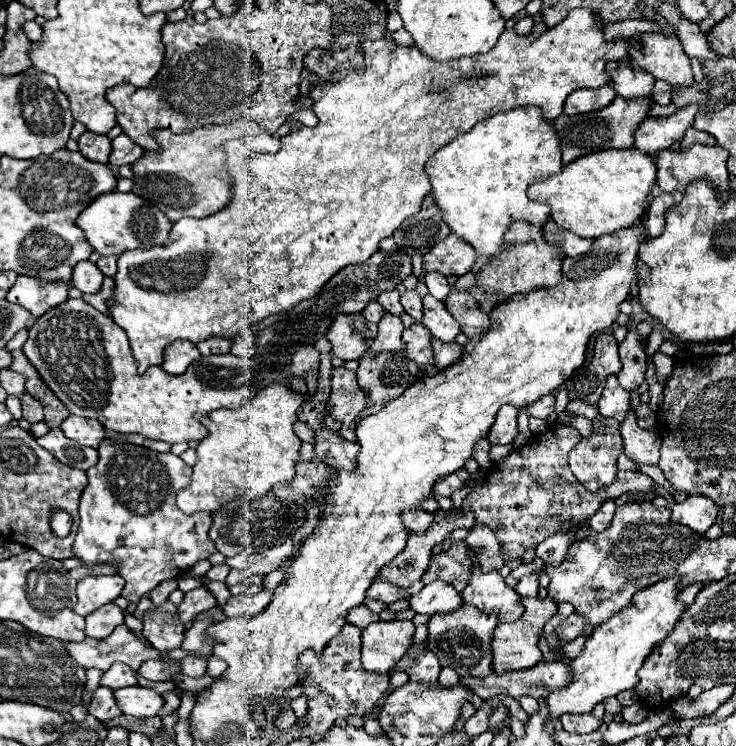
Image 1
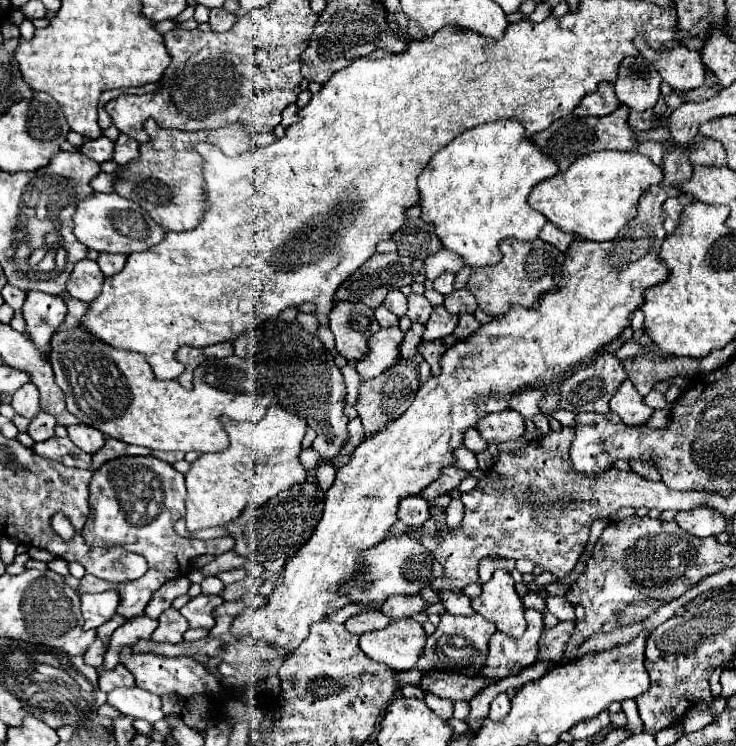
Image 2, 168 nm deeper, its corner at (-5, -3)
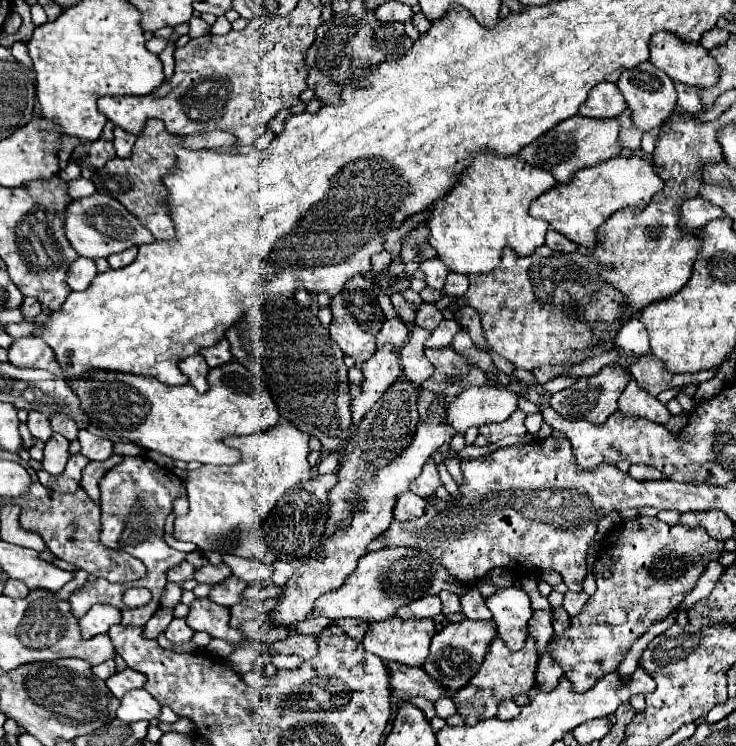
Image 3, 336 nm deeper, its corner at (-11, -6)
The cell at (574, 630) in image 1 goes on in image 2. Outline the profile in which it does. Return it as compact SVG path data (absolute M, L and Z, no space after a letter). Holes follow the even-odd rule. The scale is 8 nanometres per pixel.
M558 622L552 628L546 628L538 642L538 660L540 662L560 662L564 654L566 640L574 632L574 622Z

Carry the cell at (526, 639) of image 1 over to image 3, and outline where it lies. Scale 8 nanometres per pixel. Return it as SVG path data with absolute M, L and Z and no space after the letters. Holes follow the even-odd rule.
M496 637L492 641L488 657L484 659L478 673L472 677L472 681L466 687L456 691L456 695L452 697L458 713L464 717L464 721L468 725L476 725L480 719L494 717L500 701L514 699L518 693L530 693L530 689L534 689L536 663L538 663L538 651L536 651L536 639L534 637L528 637L526 645L514 653L504 645L504 641L500 641L500 637Z

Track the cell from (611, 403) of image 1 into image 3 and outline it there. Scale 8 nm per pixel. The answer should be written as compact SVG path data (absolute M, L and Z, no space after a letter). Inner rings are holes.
M630 381L626 385L624 393L618 399L618 405L620 405L620 411L628 417L642 417L642 419L662 423L662 425L670 419L668 409L648 391L640 389L636 381Z

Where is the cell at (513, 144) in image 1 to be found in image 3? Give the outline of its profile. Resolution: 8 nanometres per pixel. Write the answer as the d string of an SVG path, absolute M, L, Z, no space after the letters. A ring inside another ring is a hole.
M492 151L478 153L470 165L460 173L454 187L440 197L428 219L430 227L430 245L438 251L438 257L448 265L450 271L468 275L468 273L490 273L496 269L496 265L502 259L502 249L512 247L518 255L530 255L536 247L544 245L544 237L548 231L548 223L544 219L536 219L528 215L530 201L534 201L540 193L552 189L556 185L556 179L552 173L546 173L546 169L538 169L534 165L528 165L524 159L516 155L496 155Z

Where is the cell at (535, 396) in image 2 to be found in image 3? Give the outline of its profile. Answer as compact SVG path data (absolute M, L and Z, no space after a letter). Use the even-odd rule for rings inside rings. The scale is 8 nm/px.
M468 387L448 405L446 421L464 433L468 427L508 419L518 409L518 395L496 387Z

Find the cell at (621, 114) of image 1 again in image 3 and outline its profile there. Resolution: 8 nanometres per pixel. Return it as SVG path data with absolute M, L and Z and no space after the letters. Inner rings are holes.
M574 115L572 119L558 123L554 129L550 129L548 133L532 141L528 147L524 147L518 153L518 157L528 161L530 165L550 171L558 183L566 183L572 177L572 173L576 173L578 169L618 157L622 151L618 133L620 133L618 119L588 119Z

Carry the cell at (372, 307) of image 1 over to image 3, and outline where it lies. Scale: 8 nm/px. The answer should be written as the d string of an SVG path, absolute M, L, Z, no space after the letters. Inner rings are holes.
M386 319L380 333L378 333L378 345L394 345L394 349L400 349L406 343L408 327L400 319Z

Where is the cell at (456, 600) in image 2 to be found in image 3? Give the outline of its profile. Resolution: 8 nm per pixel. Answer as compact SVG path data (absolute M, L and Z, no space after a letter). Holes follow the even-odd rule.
M474 587L460 597L460 605L462 605L462 615L468 619L492 619L492 613L488 611L484 597Z

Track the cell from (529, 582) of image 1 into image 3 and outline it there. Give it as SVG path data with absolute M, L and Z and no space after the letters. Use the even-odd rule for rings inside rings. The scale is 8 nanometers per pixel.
M534 611L532 619L528 621L528 631L536 639L538 655L544 655L546 645L550 643L554 629L552 629L552 613L550 611Z

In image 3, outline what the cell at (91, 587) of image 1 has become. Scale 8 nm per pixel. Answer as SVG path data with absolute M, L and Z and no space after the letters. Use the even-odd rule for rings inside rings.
M94 605L90 611L80 619L80 629L82 637L90 639L94 635L106 633L112 625L120 623L120 609L112 605Z

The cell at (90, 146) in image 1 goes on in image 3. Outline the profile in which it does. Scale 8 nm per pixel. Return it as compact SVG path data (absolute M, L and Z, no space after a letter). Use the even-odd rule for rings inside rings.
M98 139L92 143L82 143L72 153L72 159L78 159L82 167L90 167L90 169L100 169L114 157L116 157L114 145L104 139Z

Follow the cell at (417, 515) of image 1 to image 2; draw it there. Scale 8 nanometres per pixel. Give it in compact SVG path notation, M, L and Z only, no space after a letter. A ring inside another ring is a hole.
M408 496L398 504L398 520L410 528L422 526L430 518L428 502L420 496Z

